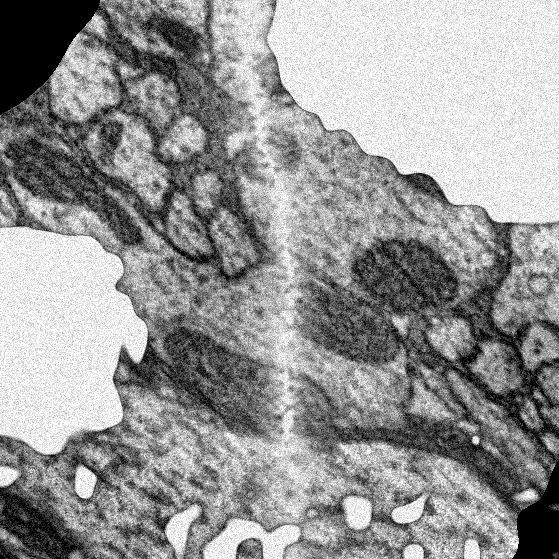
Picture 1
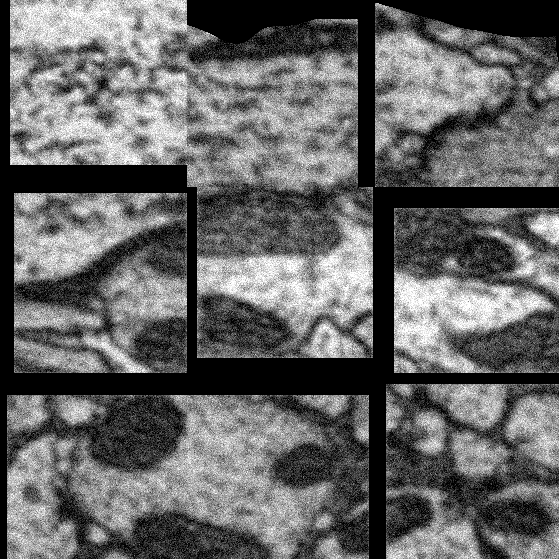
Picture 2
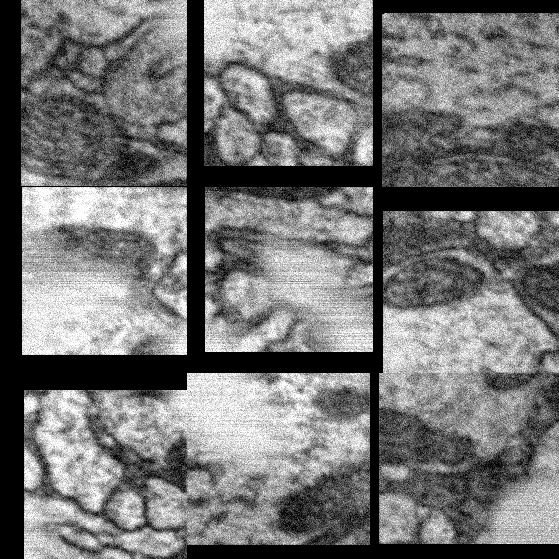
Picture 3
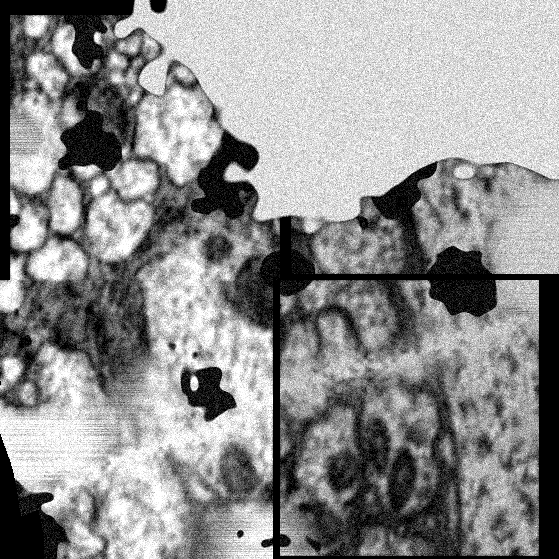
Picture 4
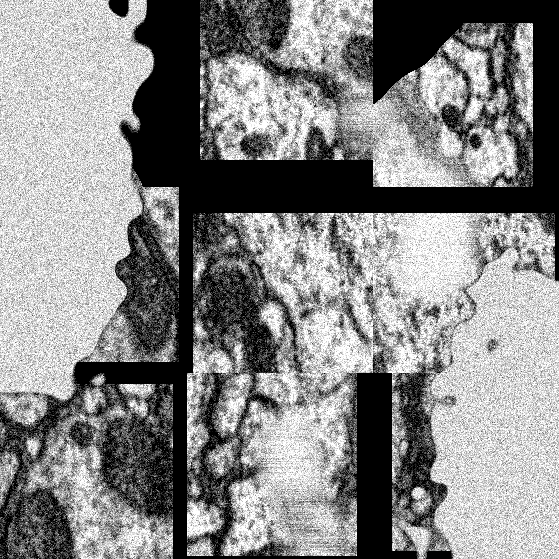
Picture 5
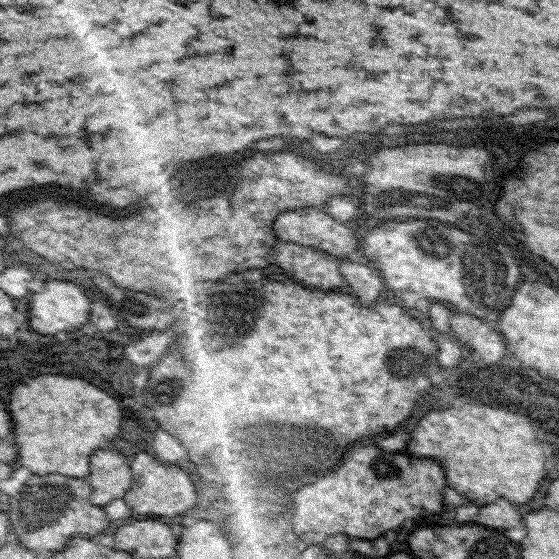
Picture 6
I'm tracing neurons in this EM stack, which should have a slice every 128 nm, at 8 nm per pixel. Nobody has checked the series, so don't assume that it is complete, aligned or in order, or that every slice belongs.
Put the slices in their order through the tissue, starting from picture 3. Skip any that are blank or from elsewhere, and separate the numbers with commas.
3, 2, 1, 5, 6, 4

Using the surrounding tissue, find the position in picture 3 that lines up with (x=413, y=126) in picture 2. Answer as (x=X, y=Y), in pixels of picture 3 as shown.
(x=92, y=58)

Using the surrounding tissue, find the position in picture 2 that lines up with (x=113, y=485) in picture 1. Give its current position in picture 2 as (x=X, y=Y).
(x=270, y=110)

